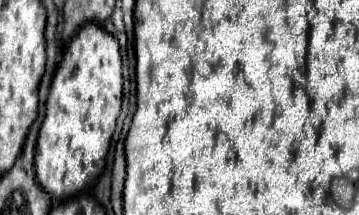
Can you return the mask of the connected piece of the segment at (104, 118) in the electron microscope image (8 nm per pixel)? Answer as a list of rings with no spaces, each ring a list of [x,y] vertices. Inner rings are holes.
[[[96,23],[82,25],[68,43],[50,81],[46,117],[38,131],[34,169],[46,193],[56,199],[70,199],[102,173],[120,105],[122,61],[118,41]]]

